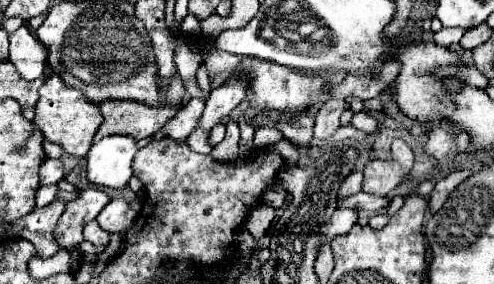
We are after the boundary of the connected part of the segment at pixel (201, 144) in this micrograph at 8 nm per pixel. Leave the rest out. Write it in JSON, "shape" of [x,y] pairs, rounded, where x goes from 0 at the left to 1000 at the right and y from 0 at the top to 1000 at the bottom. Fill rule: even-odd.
{"shape":[[[395,454],[395,461],[383,475],[379,504],[383,504],[383,518],[395,525],[399,539],[423,539],[423,532],[431,525],[431,518],[423,511],[423,468],[411,461],[411,454]]]}

